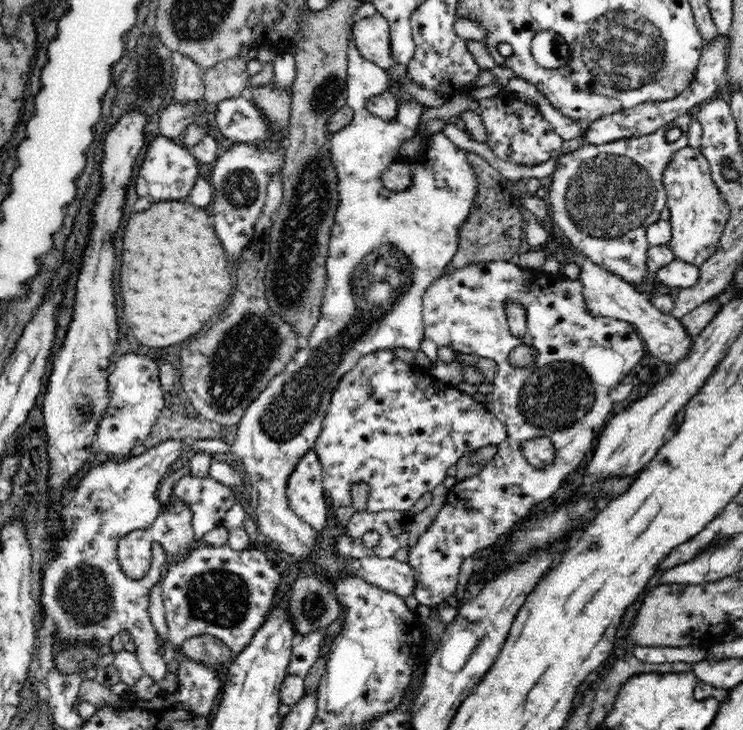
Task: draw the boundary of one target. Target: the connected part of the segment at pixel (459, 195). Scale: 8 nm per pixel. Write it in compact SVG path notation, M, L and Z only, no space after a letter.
M349 29L346 105L354 110L354 118L344 128L331 133L329 138L331 161L337 174L339 201L325 264L327 282L322 300L321 318L284 370L276 374L248 405L238 424L234 443L228 448L228 455L239 456L244 471L249 474L251 485L256 486L258 490L259 503L255 510L257 518L254 522L273 549L280 550L286 558L289 557L289 560L300 563L304 561L306 566L312 565L316 573L327 581L334 580L340 575L356 575L382 590L404 598L412 596L416 590L418 573L412 566L407 562L396 560L393 556L348 559L339 556L334 550L324 551L316 542L318 537L316 530L292 512L287 501L288 477L293 473L300 458L314 448L316 439L322 431L332 393L344 374L352 370L352 367L356 366L360 358L366 354L394 348L406 348L416 352L420 350L421 343L427 340L423 318L424 294L428 286L431 286L436 278L440 278L447 270L448 264L452 262L458 250L460 226L466 222L468 214L472 212L472 206L476 204L478 183L476 173L466 158L466 151L456 146L441 131L424 137L416 153L405 159L419 168L412 178L412 187L398 192L382 185L380 179L382 172L400 160L397 157L399 145L411 140L417 134L420 130L419 120L425 112L422 103L410 99L397 102L398 116L391 121L370 114L365 105L366 101L374 94L388 90L389 87L387 71L361 55Z

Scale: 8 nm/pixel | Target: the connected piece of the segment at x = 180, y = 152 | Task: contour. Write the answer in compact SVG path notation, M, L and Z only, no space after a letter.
M159 135L148 146L136 179L135 189L138 196L150 196L150 202L180 201L186 198L194 181L200 177L199 162L192 156L190 149L180 140L172 140Z

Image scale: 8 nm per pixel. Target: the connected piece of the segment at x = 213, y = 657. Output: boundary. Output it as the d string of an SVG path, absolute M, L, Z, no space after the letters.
M204 633L187 638L178 646L178 650L195 661L213 666L232 660L233 652L214 635Z

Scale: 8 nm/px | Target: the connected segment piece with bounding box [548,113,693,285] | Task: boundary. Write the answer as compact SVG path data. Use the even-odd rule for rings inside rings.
M688 113L678 116L652 134L621 138L599 145L584 142L575 151L563 154L550 175L548 202L552 208L550 216L553 222L564 232L571 246L583 252L598 266L618 275L624 282L643 284L648 277L653 278L645 265L647 250L650 248L646 232L648 226L660 218L662 208L667 206L662 176L674 154L688 147L687 132L692 121L692 116ZM672 128L680 128L682 132L680 138L674 142L666 139L666 132Z

